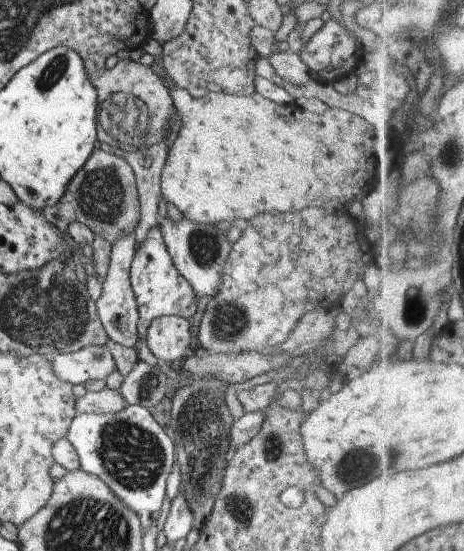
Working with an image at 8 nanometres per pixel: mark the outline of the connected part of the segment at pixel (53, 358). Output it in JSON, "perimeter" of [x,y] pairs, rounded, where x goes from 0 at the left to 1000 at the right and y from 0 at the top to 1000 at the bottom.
{"perimeter":[[[222,626],[188,628],[166,637],[116,639],[101,646],[114,679],[153,699],[183,690],[228,690],[250,672],[239,642]]]}

